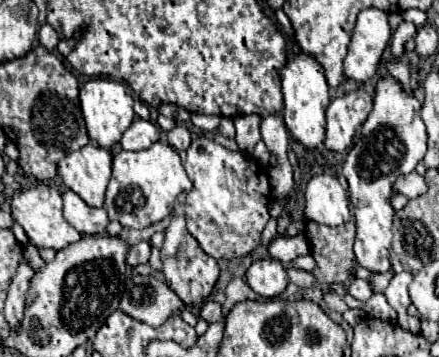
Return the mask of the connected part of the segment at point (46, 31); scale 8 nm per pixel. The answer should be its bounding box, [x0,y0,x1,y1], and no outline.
[39,23,59,51]

